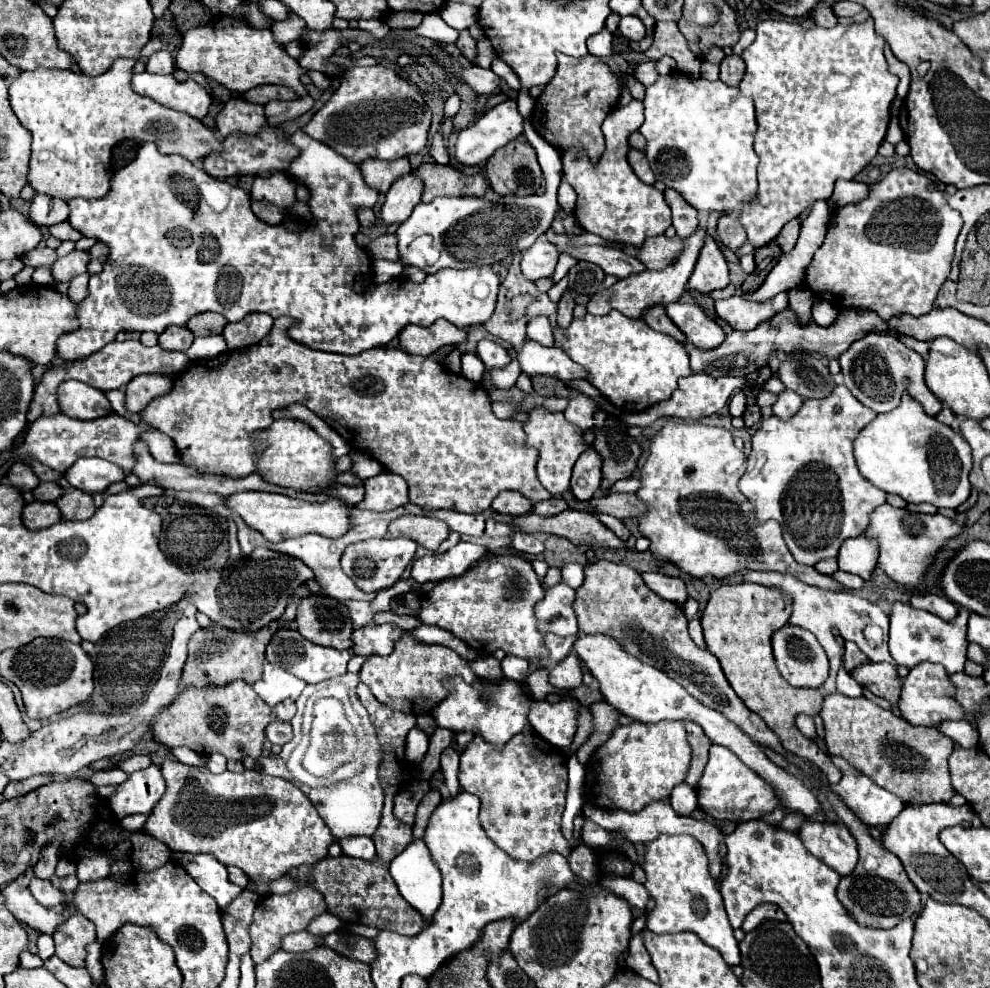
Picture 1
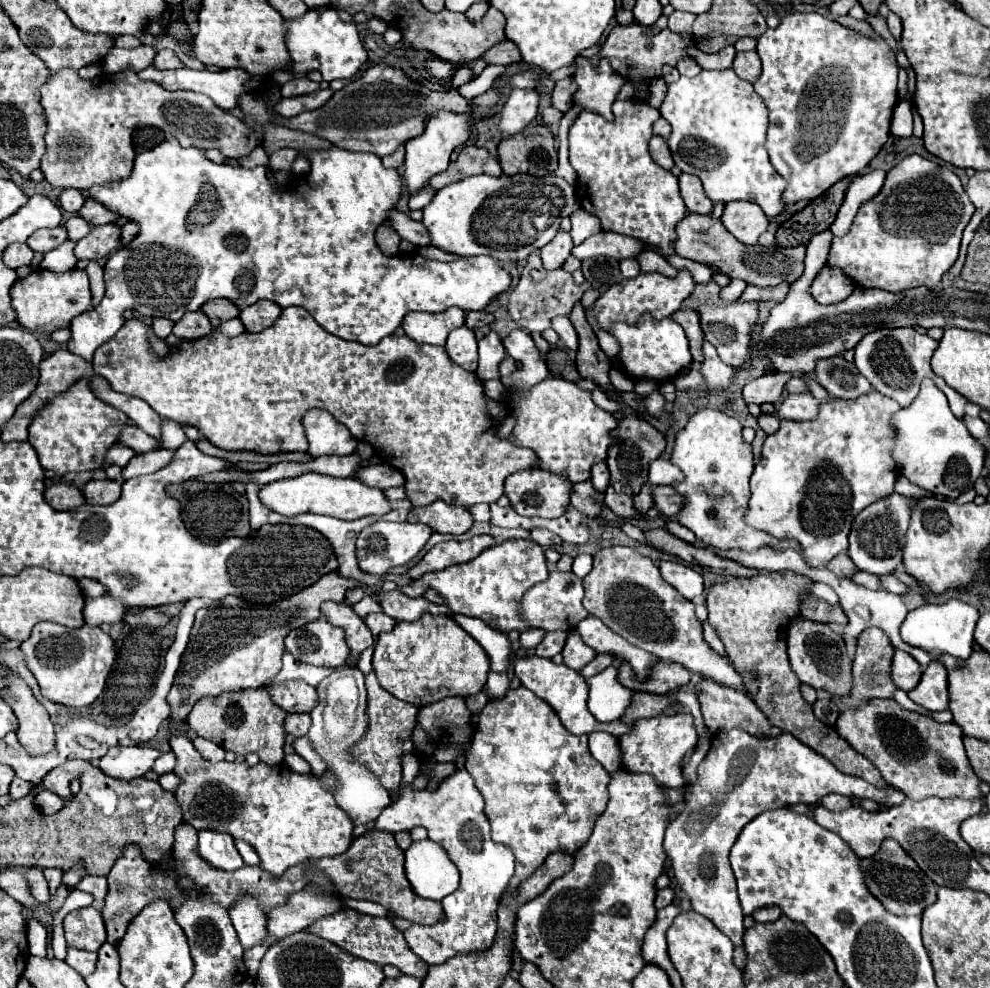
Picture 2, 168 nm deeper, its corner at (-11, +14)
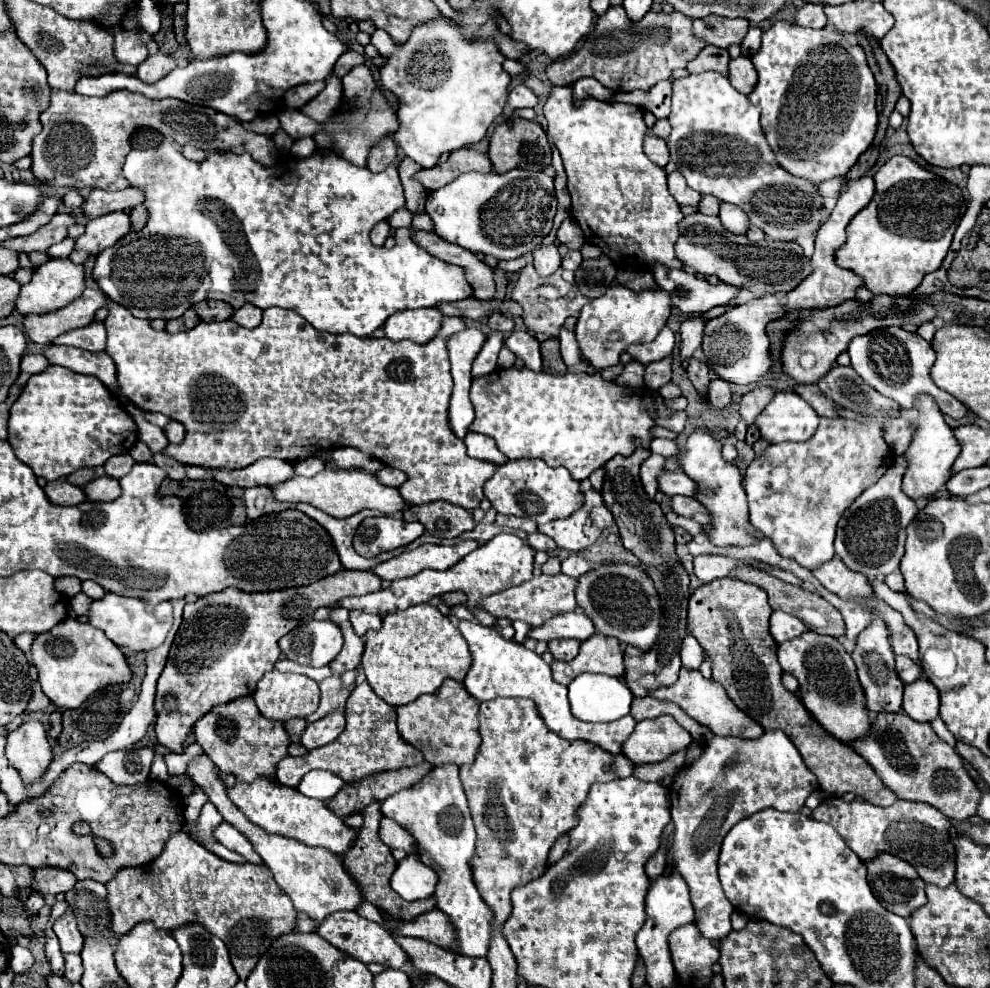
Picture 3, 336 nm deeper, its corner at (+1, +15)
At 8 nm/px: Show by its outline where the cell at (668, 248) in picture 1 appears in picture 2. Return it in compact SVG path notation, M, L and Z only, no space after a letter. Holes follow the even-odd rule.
M686 215L678 227L678 241L676 241L676 253L680 257L704 263L708 267L716 267L716 271L728 275L730 279L742 279L746 283L752 283L756 287L776 287L782 281L792 285L796 279L802 277L804 271L804 257L806 257L806 245L798 247L780 247L780 245L744 245L736 241L732 233L726 231L720 219L712 219L710 215Z

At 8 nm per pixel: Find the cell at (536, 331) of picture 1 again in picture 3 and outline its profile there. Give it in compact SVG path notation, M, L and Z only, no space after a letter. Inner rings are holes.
M560 328L560 332L558 332L558 342L560 342L560 354L562 354L566 366L578 364L578 362L580 362L580 350L578 350L574 332L570 332L570 330L566 330L566 328Z

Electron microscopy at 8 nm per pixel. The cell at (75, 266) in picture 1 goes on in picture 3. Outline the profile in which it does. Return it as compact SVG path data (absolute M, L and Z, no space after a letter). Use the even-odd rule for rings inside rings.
M112 212L94 218L86 224L86 232L80 238L76 238L76 250L84 250L96 256L108 246L114 246L128 232L130 232L130 218L124 212Z

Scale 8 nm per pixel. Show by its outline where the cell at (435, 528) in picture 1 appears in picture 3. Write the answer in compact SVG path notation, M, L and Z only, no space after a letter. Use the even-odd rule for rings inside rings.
M428 502L422 506L408 506L402 510L406 522L422 522L426 532L438 538L456 538L474 528L474 518L468 510L450 502Z

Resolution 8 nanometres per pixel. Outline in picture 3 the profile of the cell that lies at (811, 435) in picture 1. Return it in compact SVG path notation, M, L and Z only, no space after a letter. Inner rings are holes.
M882 410L860 420L820 416L816 434L806 442L770 444L744 474L750 524L770 538L776 550L814 570L834 556L834 534L842 512L870 484L876 484L894 462L884 440L884 422L900 418L902 410Z

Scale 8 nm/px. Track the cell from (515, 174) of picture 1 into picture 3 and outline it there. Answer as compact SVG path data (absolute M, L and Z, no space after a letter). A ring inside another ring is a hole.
M516 118L516 120L508 120L500 126L496 126L494 134L490 136L490 146L488 146L488 156L492 160L494 172L504 174L512 168L522 168L522 170L544 170L546 166L550 166L552 160L552 150L546 138L546 132L542 130L540 124L524 120L524 118Z

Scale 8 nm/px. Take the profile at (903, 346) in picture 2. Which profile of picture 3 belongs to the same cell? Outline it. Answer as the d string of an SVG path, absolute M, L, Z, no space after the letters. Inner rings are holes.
M890 326L884 330L874 330L868 332L864 336L856 336L850 344L848 344L848 354L852 360L852 368L860 374L860 378L870 384L874 390L878 390L882 396L888 396L892 400L896 400L902 408L912 408L912 400L914 394L926 392L930 394L938 408L942 410L942 414L950 416L950 418L964 418L968 408L956 400L952 394L940 390L928 376L930 366L934 364L934 350L930 346L930 342L926 342L922 336L918 336L916 332L906 332L898 326Z

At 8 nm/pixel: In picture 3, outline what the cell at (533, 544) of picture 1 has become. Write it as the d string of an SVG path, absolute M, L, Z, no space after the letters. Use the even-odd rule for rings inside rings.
M534 532L528 536L528 544L534 548L534 550L544 550L544 552L552 552L556 550L556 544L552 538L548 538L546 534L540 534L540 532Z

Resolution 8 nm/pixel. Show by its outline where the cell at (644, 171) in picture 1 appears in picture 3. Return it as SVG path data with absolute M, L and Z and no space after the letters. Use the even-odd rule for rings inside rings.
M650 132L644 138L644 154L660 168L664 168L668 164L668 160L670 160L670 152L666 148L666 142L662 138L650 134Z

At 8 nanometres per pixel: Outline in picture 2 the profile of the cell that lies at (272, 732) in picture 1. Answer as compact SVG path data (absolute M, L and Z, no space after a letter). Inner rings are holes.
M298 713L298 715L288 715L286 717L286 721L284 721L284 727L286 727L286 731L290 733L290 735L294 735L294 737L304 737L306 733L308 733L308 729L310 729L310 723L312 723L312 719L310 719L310 715L306 713L306 715L302 715L302 713Z

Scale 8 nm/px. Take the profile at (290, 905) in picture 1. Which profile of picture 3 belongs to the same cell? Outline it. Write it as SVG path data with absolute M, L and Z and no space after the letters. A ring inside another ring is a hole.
M304 912L296 914L296 930L300 930L300 932L314 932L316 926L318 924L314 920L310 920L310 916L306 916Z

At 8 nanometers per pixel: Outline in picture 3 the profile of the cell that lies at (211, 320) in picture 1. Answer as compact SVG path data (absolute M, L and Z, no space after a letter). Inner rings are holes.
M204 300L194 304L194 312L204 320L204 322L212 322L212 320L228 320L234 312L234 308L226 302L220 300Z

